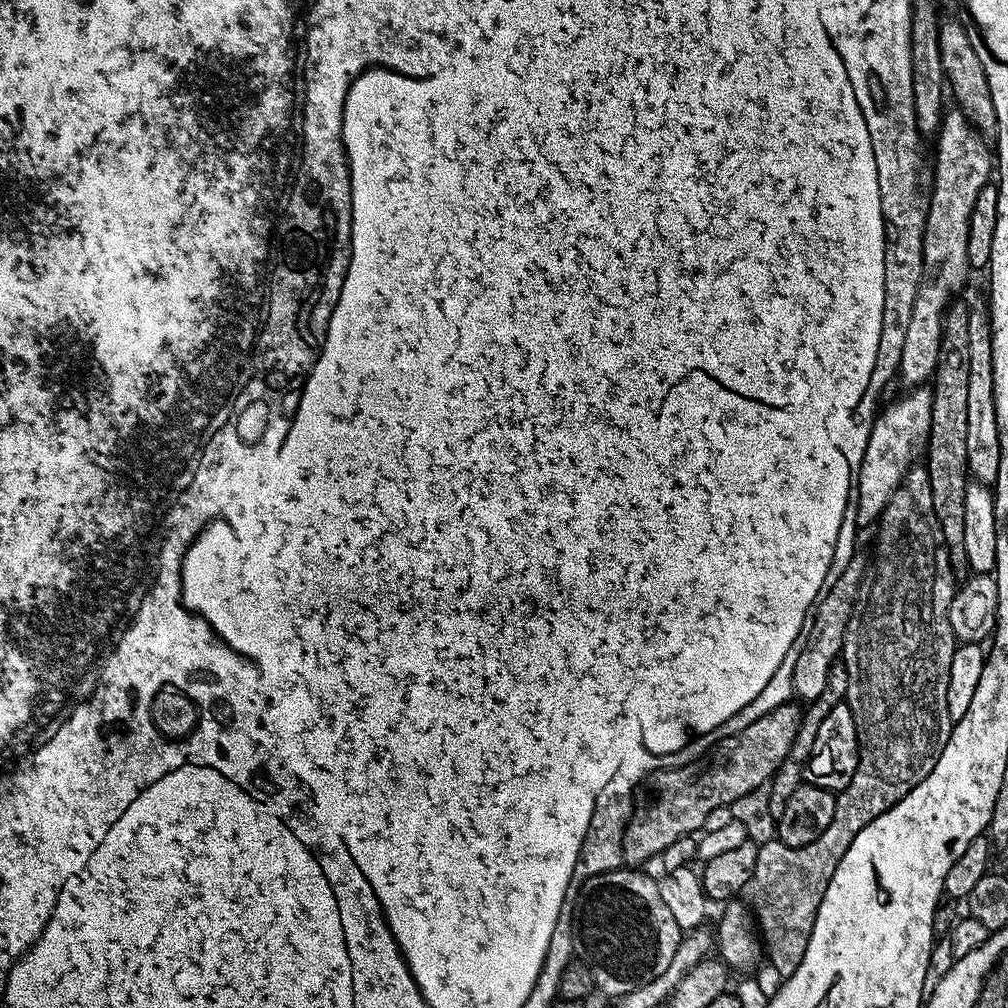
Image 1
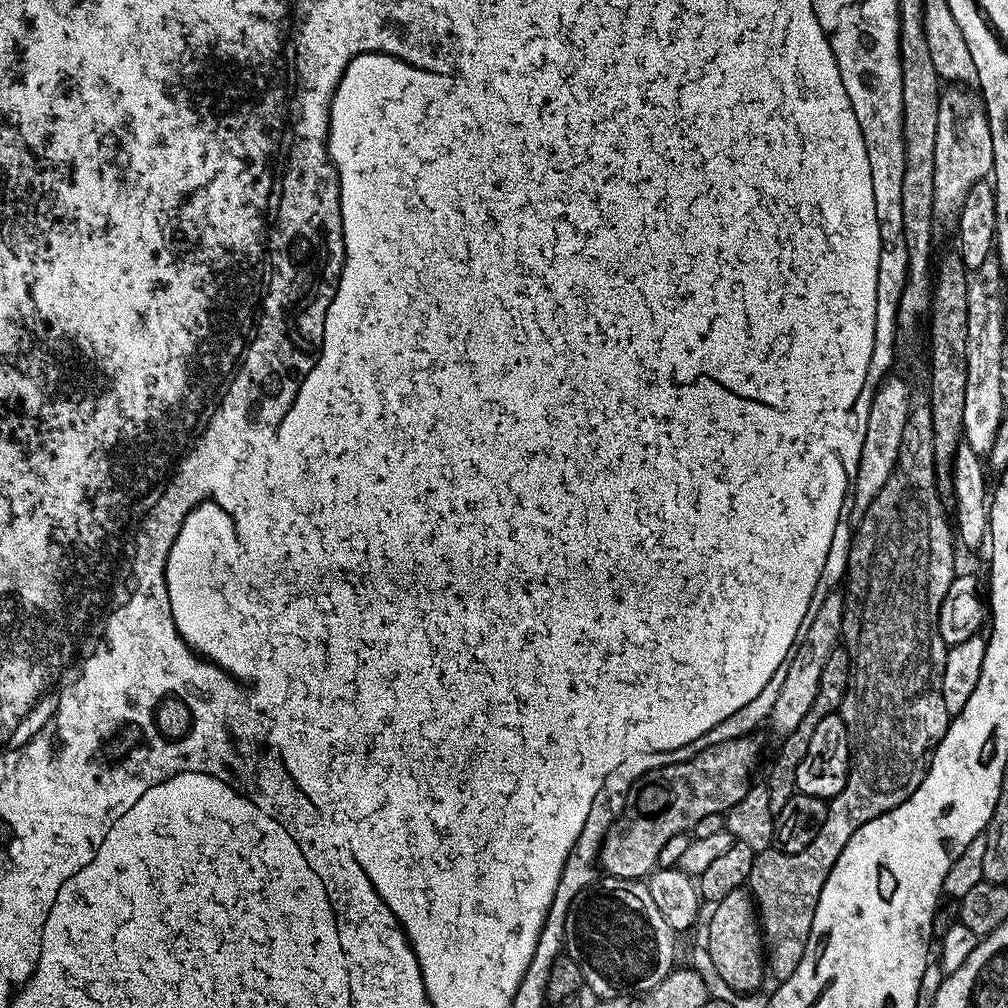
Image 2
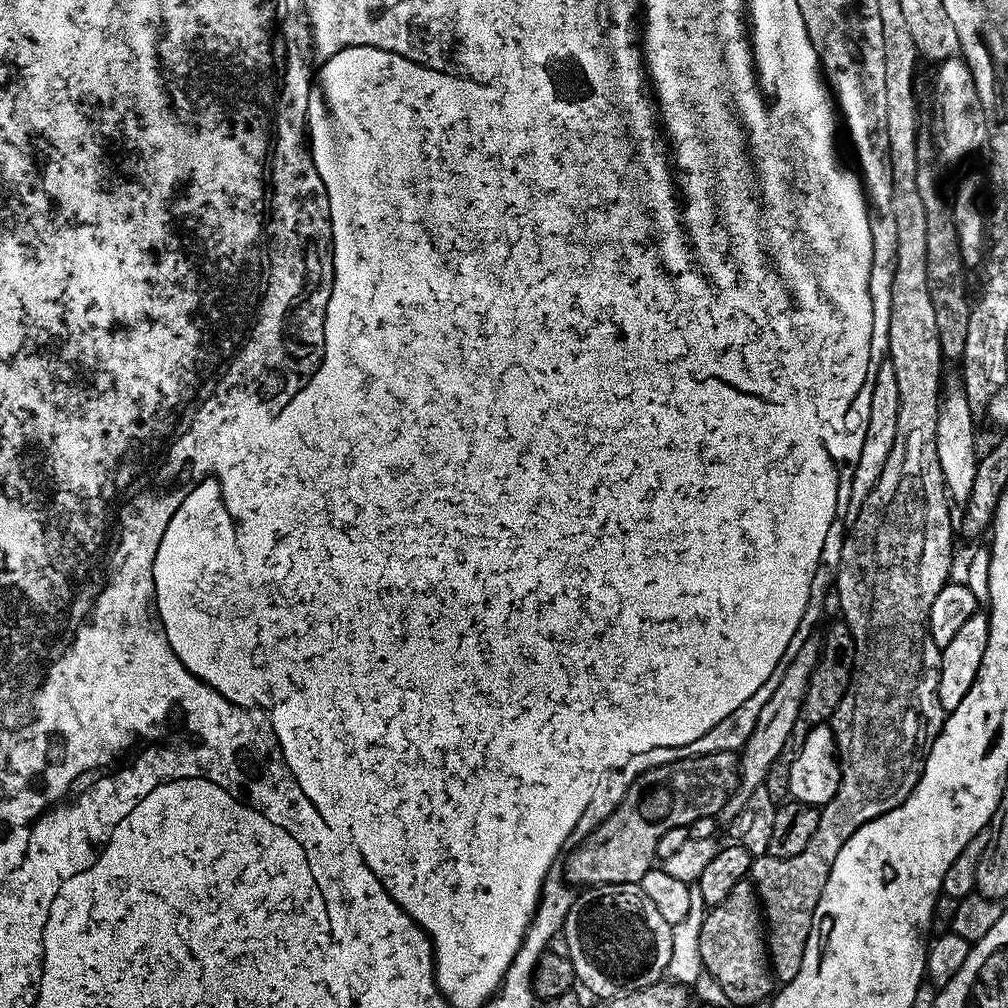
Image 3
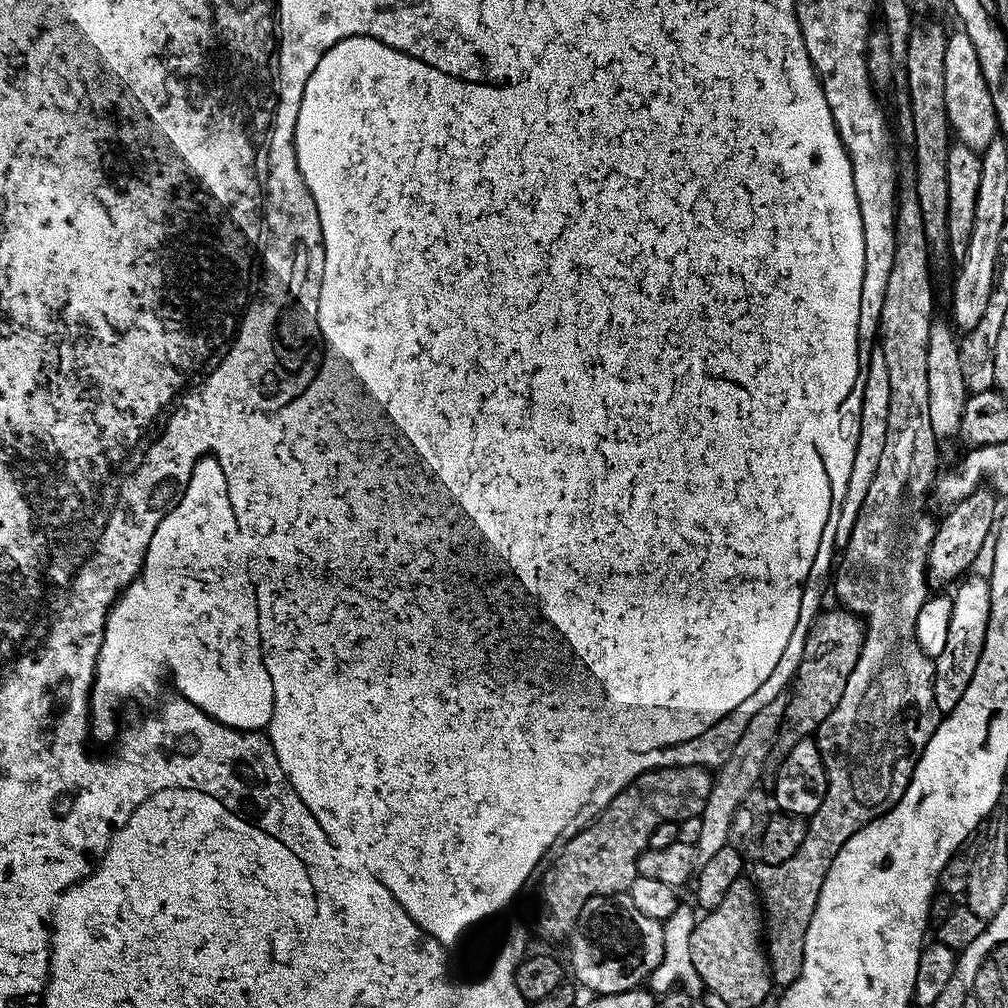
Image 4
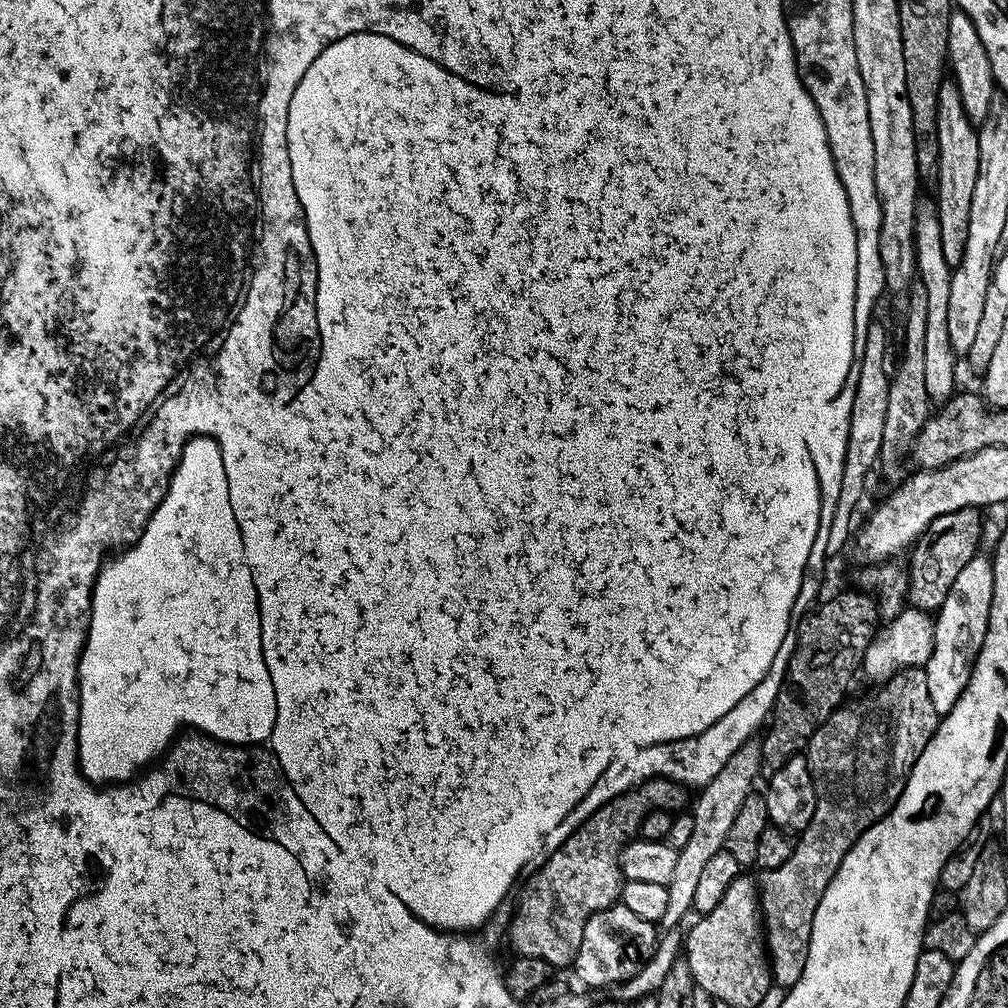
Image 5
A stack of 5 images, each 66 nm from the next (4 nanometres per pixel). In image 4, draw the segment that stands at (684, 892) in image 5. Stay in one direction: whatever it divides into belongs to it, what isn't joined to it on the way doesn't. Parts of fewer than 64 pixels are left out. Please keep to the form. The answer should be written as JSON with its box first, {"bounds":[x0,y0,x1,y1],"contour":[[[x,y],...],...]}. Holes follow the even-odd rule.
{"bounds":[694,698,788,861],"contour":[[[784,698],[771,700],[766,706],[762,706],[762,710],[758,710],[754,718],[750,718],[750,726],[746,726],[742,738],[738,738],[734,750],[730,750],[730,754],[715,773],[710,798],[706,802],[704,811],[699,815],[702,834],[698,834],[698,842],[694,845],[701,861],[714,858],[718,850],[729,847],[730,822],[734,822],[734,814],[742,798],[746,798],[746,794],[750,794],[750,790],[754,790],[761,783],[760,775],[772,760],[772,750],[777,747],[779,741],[776,739],[782,736],[784,713],[787,710],[788,701]]]}

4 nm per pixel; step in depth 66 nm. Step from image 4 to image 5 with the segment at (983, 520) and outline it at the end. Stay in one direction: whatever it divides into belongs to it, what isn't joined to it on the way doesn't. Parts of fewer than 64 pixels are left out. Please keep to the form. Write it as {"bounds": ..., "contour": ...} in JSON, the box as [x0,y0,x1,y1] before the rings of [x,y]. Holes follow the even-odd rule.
{"bounds":[907,507,982,612],"contour":[[[963,507],[948,515],[932,519],[930,526],[916,541],[909,553],[910,566],[907,565],[909,605],[922,611],[936,612],[946,594],[949,593],[958,573],[979,553],[982,538],[981,511],[977,508]]]}

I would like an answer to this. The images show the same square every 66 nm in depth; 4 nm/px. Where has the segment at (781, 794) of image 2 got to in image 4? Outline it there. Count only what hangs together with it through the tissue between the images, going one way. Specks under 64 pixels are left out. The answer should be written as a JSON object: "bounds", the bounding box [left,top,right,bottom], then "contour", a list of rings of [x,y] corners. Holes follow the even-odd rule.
{"bounds":[784,606,865,733],"contour":[[[843,606],[835,607],[829,612],[821,611],[808,625],[808,636],[804,639],[804,659],[796,667],[796,675],[790,681],[791,691],[786,696],[788,710],[784,713],[785,733],[815,733],[830,710],[838,706],[838,698],[842,698],[842,690],[846,690],[848,676],[854,674],[854,666],[862,650],[865,625],[855,612]]]}

